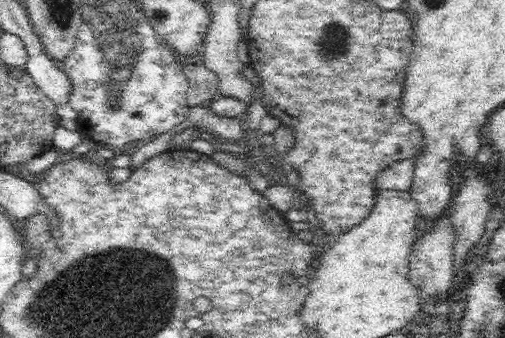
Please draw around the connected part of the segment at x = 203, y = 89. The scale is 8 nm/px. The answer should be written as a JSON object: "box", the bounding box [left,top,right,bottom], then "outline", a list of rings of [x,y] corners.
{"box":[182,64,218,107],"outline":[[[189,64],[182,66],[187,78],[187,104],[189,107],[199,104],[209,104],[218,96],[218,77],[205,65]]]}

